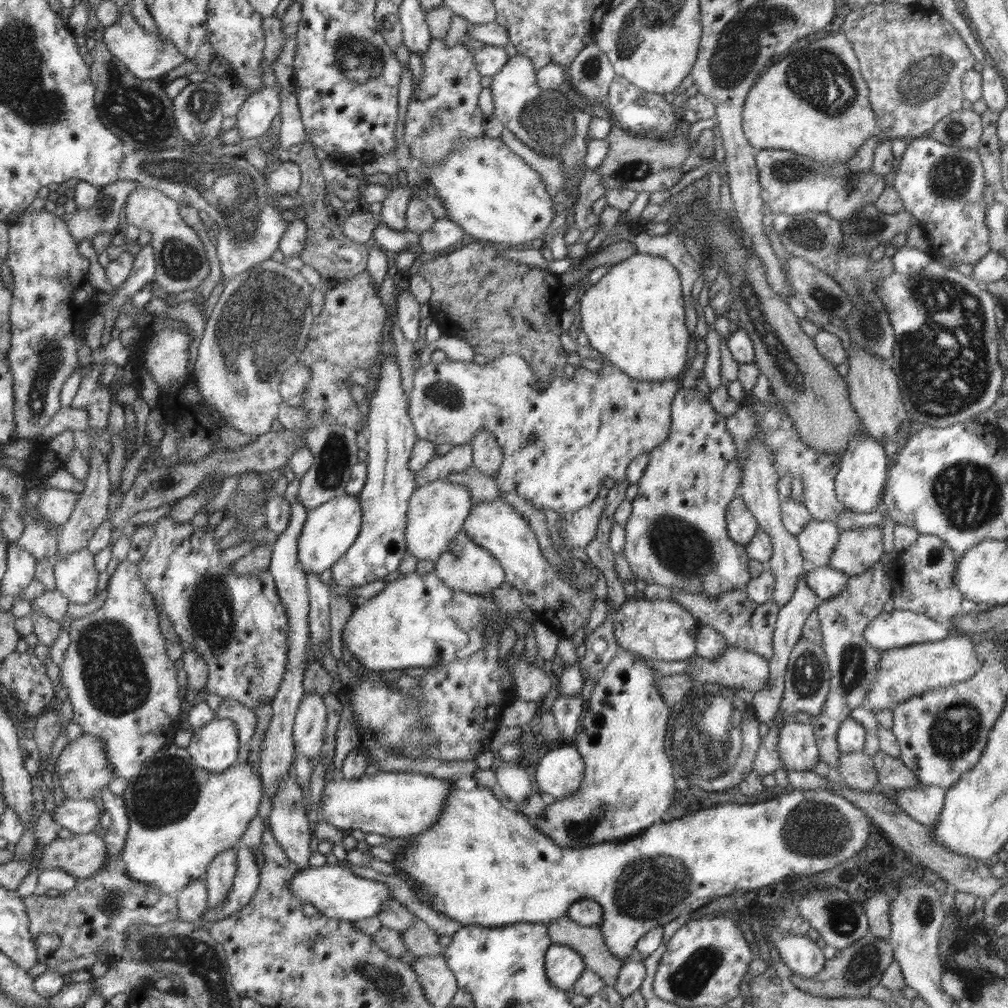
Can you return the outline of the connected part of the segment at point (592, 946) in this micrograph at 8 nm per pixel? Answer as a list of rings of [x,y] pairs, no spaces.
[[[566,914],[549,924],[549,937],[553,943],[573,948],[582,956],[585,968],[595,972],[605,985],[613,986],[617,981],[622,960],[607,949],[599,925],[582,926]]]

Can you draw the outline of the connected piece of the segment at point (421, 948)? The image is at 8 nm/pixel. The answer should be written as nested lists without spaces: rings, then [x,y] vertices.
[[[419,918],[411,927],[400,933],[407,951],[418,957],[443,954],[445,947],[438,942],[439,936]]]

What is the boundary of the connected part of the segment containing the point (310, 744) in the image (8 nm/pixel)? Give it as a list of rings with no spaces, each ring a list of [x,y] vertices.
[[[313,693],[300,702],[293,726],[295,752],[312,759],[324,746],[326,732],[326,707],[324,699]]]

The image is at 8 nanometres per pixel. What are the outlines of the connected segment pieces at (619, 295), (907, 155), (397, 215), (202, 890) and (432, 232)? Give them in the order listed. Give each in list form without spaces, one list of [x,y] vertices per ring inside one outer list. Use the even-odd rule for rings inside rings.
[[[635,253],[629,258],[610,266],[608,268],[608,273],[585,291],[582,298],[580,298],[580,311],[578,312],[578,316],[581,316],[581,331],[586,334],[586,338],[590,341],[590,346],[602,354],[606,361],[610,361],[610,363],[616,368],[619,368],[624,374],[630,376],[630,378],[643,381],[663,381],[666,379],[680,378],[685,370],[684,366],[686,366],[686,361],[688,360],[688,344],[690,344],[690,341],[694,341],[692,339],[692,334],[688,333],[686,323],[684,323],[685,307],[680,273],[674,268],[674,265],[659,256],[646,253]]]
[[[929,136],[910,139],[892,186],[904,203],[903,210],[918,221],[918,227],[929,238],[930,254],[940,254],[959,264],[975,265],[991,249],[991,234],[985,224],[985,174],[975,150],[952,148]]]
[[[397,183],[390,186],[390,194],[382,202],[384,206],[380,212],[380,218],[391,229],[406,231],[406,212],[411,193],[408,185],[403,186]]]
[[[198,879],[189,882],[177,893],[179,901],[178,919],[183,921],[197,921],[208,907],[207,886]]]
[[[440,218],[432,224],[432,228],[419,235],[419,246],[423,252],[436,252],[450,248],[452,244],[464,238],[462,228],[449,219]]]

